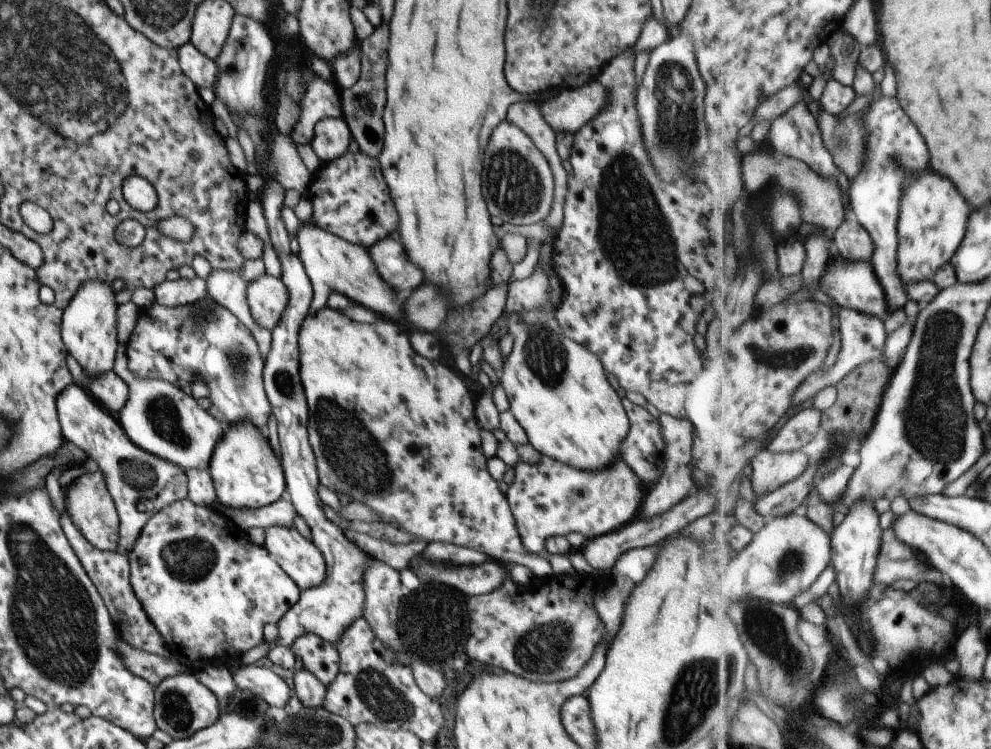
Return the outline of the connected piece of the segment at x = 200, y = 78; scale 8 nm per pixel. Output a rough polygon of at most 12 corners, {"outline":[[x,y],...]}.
{"outline":[[192,42],[178,49],[181,71],[214,92],[218,66]]}

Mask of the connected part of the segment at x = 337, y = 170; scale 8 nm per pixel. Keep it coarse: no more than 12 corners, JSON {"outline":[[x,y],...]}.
{"outline":[[378,157],[323,163],[311,222],[367,251],[398,224]]}

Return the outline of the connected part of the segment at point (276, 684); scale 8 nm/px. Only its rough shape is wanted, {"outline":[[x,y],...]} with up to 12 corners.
{"outline":[[252,663],[231,673],[237,689],[250,690],[282,708],[292,689],[276,672]]}

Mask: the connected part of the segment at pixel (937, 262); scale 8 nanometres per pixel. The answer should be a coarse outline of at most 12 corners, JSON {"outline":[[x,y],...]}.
{"outline":[[914,176],[899,225],[906,285],[961,249],[972,206],[950,178]]}

